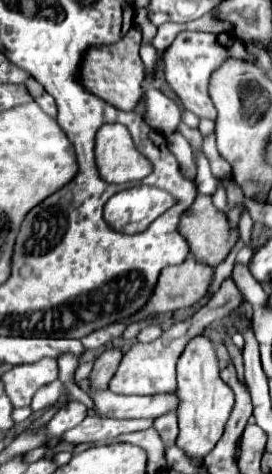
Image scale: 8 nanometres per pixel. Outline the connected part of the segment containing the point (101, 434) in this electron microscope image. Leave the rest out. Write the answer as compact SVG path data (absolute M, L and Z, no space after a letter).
M86 416L76 428L66 430L60 436L60 440L70 444L96 444L96 442L106 442L120 434L144 430L150 426L152 426L152 420L114 420L114 418Z

